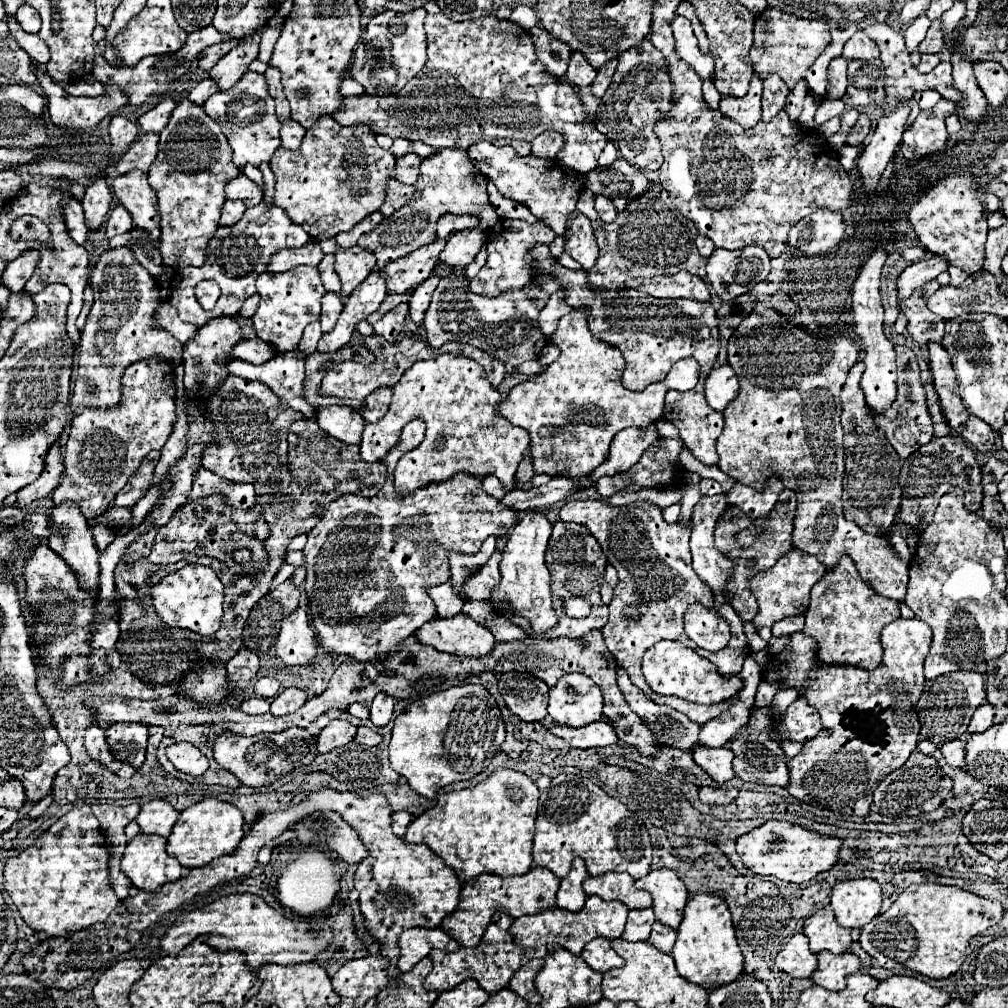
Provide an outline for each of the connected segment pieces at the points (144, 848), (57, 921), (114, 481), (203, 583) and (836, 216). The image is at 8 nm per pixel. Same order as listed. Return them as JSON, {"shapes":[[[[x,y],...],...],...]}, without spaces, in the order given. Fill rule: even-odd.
{"shapes":[[[[137,835],[121,857],[121,869],[137,889],[161,891],[165,883],[181,877],[181,865],[165,851],[165,839],[157,835]]],[[[81,805],[63,815],[49,831],[45,831],[35,845],[21,851],[17,857],[7,859],[5,863],[5,891],[19,909],[21,919],[33,929],[41,931],[47,937],[61,937],[71,931],[87,929],[99,921],[105,921],[111,911],[117,907],[119,899],[115,897],[113,887],[109,885],[109,853],[101,837],[97,819],[93,817],[89,805]]],[[[155,359],[141,361],[129,365],[129,369],[123,375],[123,401],[117,409],[83,409],[81,415],[73,419],[71,435],[65,445],[65,473],[57,489],[51,493],[51,499],[55,505],[61,505],[65,501],[75,503],[85,519],[95,519],[101,513],[105,513],[119,489],[127,483],[127,479],[137,471],[143,457],[153,451],[161,449],[165,441],[169,439],[175,423],[175,373],[173,365],[157,363]]],[[[187,565],[175,573],[169,573],[161,583],[151,587],[153,607],[157,615],[171,627],[195,631],[199,635],[213,635],[219,629],[223,615],[223,585],[213,569],[203,565]]],[[[819,209],[801,219],[789,233],[789,245],[807,255],[819,255],[835,247],[845,233],[841,213]]]]}

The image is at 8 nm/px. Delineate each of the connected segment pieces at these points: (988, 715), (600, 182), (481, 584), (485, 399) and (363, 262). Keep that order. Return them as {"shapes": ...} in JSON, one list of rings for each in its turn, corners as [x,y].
{"shapes":[[[[989,703],[981,705],[981,709],[977,709],[977,713],[973,715],[973,719],[969,723],[969,731],[971,733],[981,733],[981,731],[989,729],[993,725],[993,715],[995,715],[995,709]]],[[[617,159],[607,167],[595,167],[587,173],[587,189],[595,195],[605,195],[613,205],[623,211],[627,203],[647,193],[651,181],[625,159]]],[[[495,551],[495,555],[489,559],[489,563],[483,569],[479,569],[473,577],[469,577],[469,581],[465,581],[463,591],[469,599],[483,601],[483,599],[491,597],[493,587],[497,587],[497,581],[501,579],[499,561],[501,561],[501,553]]],[[[449,353],[429,361],[417,361],[393,387],[387,415],[373,425],[365,425],[361,451],[367,447],[367,435],[371,435],[371,431],[383,431],[383,423],[391,423],[391,431],[399,431],[411,419],[421,417],[427,425],[425,441],[397,463],[397,493],[413,493],[423,485],[445,481],[459,471],[475,477],[485,477],[489,473],[497,475],[503,487],[511,489],[517,465],[523,461],[523,453],[529,447],[529,435],[495,415],[499,403],[499,391],[489,385],[485,371],[475,361]]],[[[357,245],[351,249],[339,249],[335,253],[335,271],[341,279],[343,295],[350,295],[357,285],[361,285],[371,269],[375,269],[373,253]]]]}

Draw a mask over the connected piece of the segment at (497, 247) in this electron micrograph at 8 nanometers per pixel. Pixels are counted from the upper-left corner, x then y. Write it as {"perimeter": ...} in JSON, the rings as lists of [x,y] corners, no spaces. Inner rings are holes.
{"perimeter":[[[499,219],[489,229],[487,237],[493,237],[487,239],[487,263],[479,271],[479,275],[469,283],[469,291],[485,297],[497,297],[507,289],[521,289],[521,285],[531,281],[533,257],[529,255],[529,251],[541,243],[549,245],[555,239],[555,233],[545,223],[527,223],[521,219]]]}

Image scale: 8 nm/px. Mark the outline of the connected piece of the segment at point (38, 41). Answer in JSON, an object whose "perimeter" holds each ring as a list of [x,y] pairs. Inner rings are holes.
{"perimeter":[[[7,15],[7,21],[9,21],[9,31],[13,33],[13,39],[21,45],[21,49],[25,49],[39,65],[45,65],[51,59],[47,43],[39,35],[31,35],[31,33],[21,31],[21,27],[17,25],[17,21],[13,17]]]}

